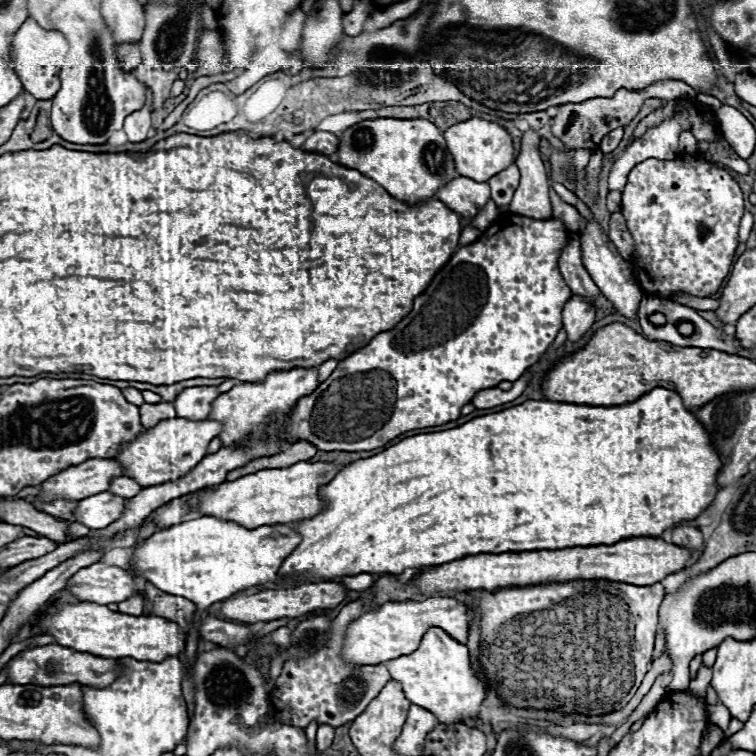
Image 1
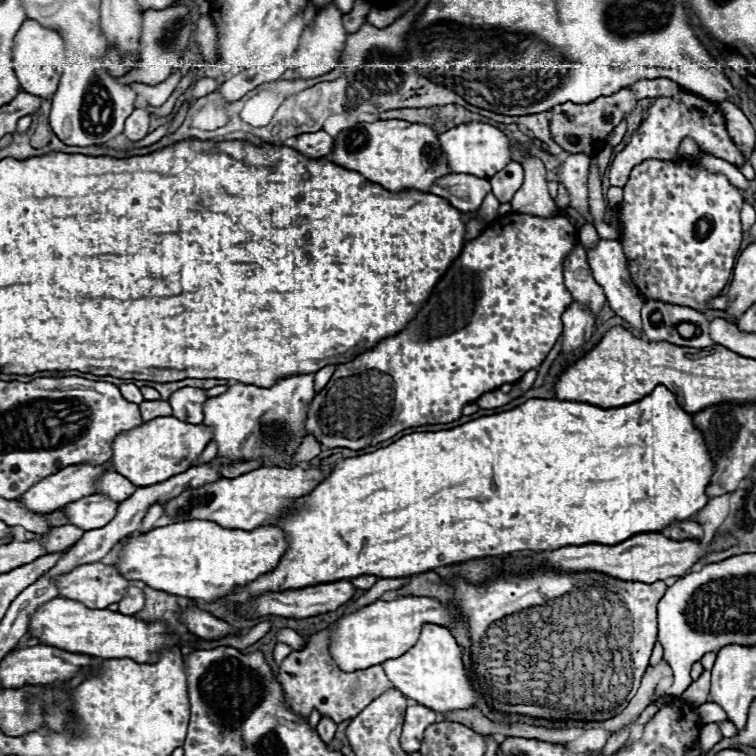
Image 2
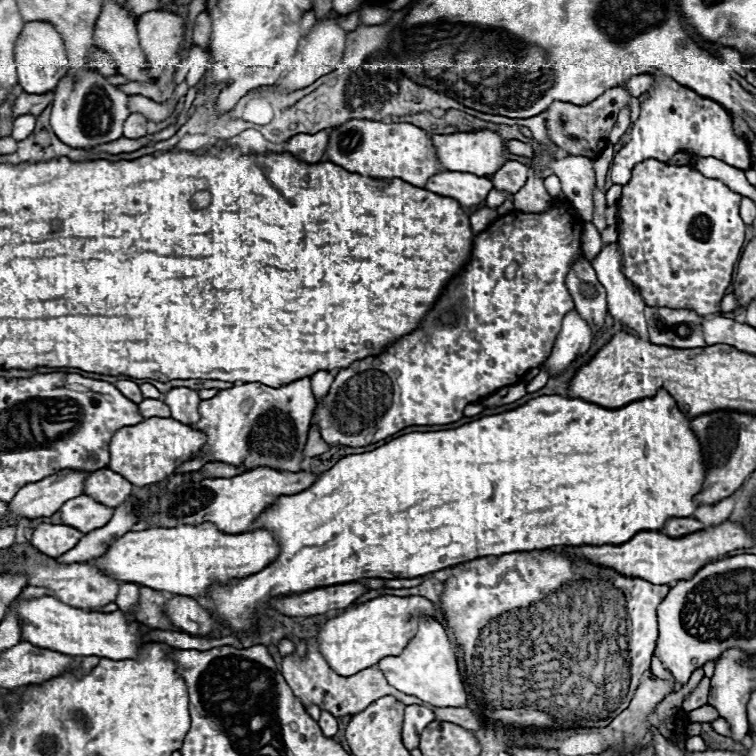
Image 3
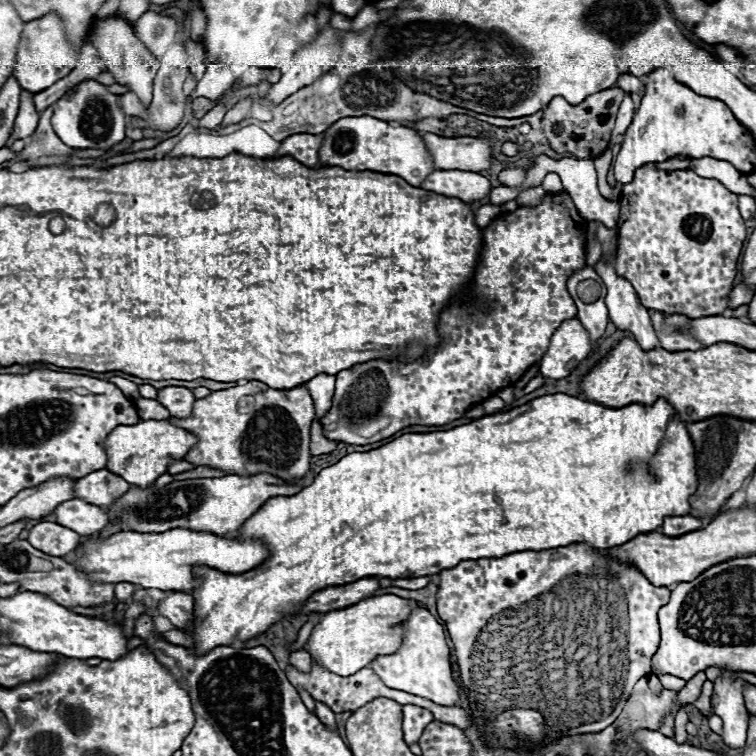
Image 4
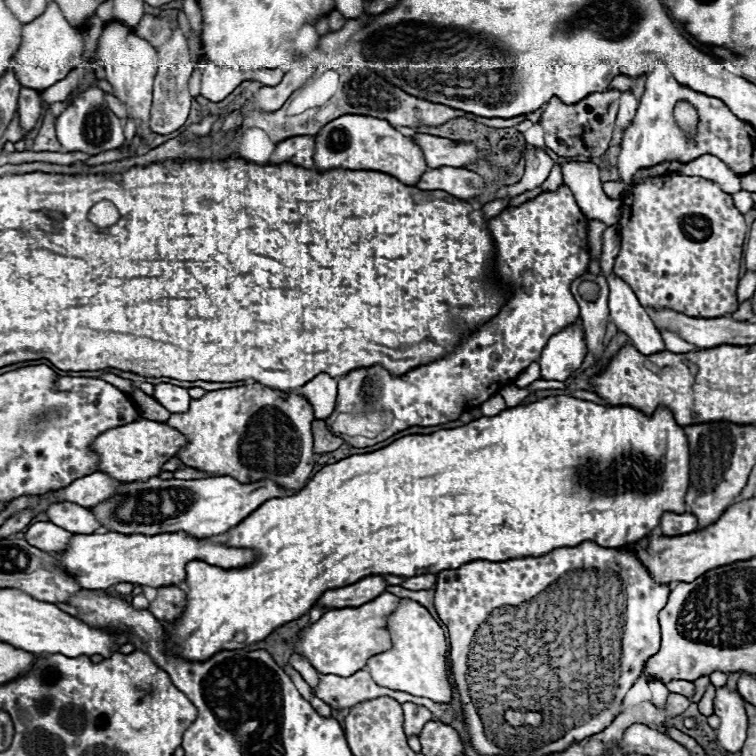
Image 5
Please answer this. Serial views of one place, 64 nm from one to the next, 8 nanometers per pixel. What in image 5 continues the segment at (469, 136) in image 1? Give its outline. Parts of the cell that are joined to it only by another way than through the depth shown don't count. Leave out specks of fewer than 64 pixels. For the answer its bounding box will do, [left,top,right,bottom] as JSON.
[412,134,480,168]

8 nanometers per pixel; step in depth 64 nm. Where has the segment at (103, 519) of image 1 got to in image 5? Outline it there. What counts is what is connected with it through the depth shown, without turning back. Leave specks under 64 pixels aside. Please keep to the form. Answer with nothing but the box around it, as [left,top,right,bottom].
[46,502,100,534]

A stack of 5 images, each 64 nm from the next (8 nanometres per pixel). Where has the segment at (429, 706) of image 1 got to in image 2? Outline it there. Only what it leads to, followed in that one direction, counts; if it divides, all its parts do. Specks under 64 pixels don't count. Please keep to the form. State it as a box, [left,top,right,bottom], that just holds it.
[380,624,480,712]

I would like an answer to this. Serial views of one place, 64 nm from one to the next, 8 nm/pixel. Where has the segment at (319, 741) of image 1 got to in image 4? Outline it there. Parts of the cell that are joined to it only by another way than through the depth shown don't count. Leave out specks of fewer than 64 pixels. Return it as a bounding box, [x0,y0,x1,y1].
[316,702,336,726]

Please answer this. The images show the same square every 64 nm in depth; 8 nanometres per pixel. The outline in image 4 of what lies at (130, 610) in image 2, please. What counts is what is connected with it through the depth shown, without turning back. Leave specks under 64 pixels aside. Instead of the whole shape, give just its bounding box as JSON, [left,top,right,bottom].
[116,582,136,602]

